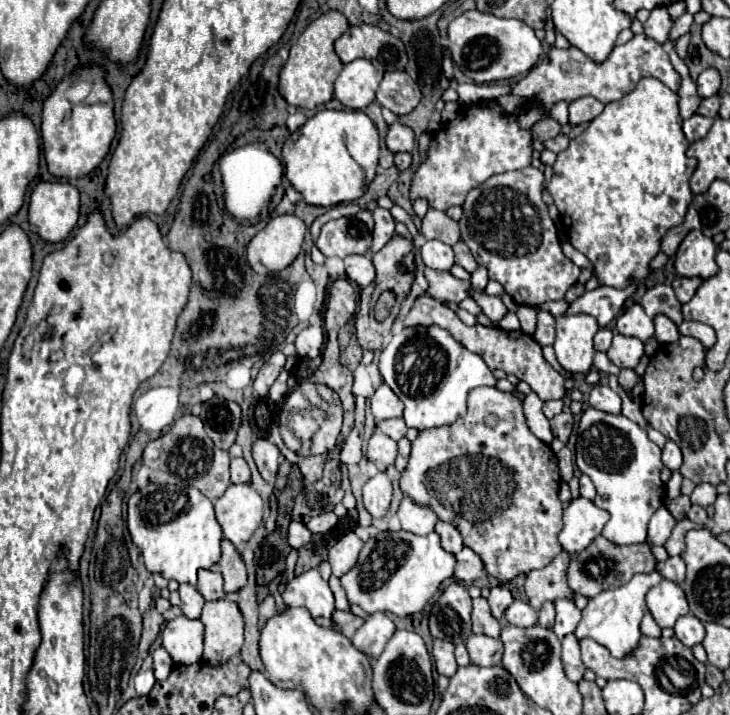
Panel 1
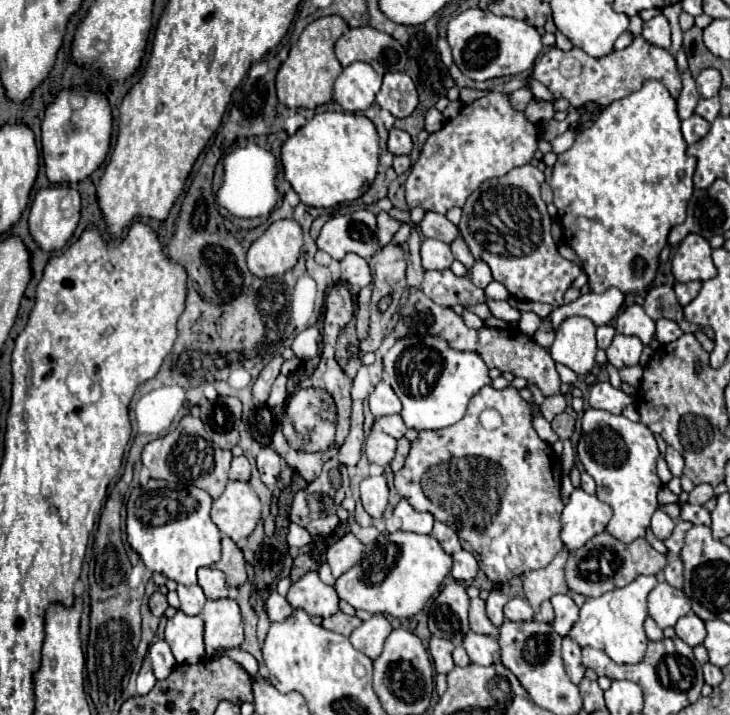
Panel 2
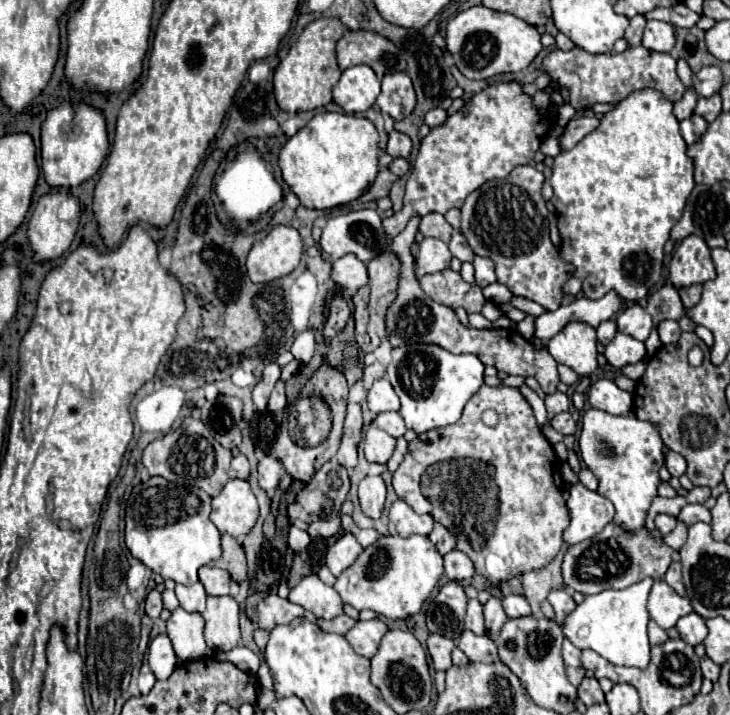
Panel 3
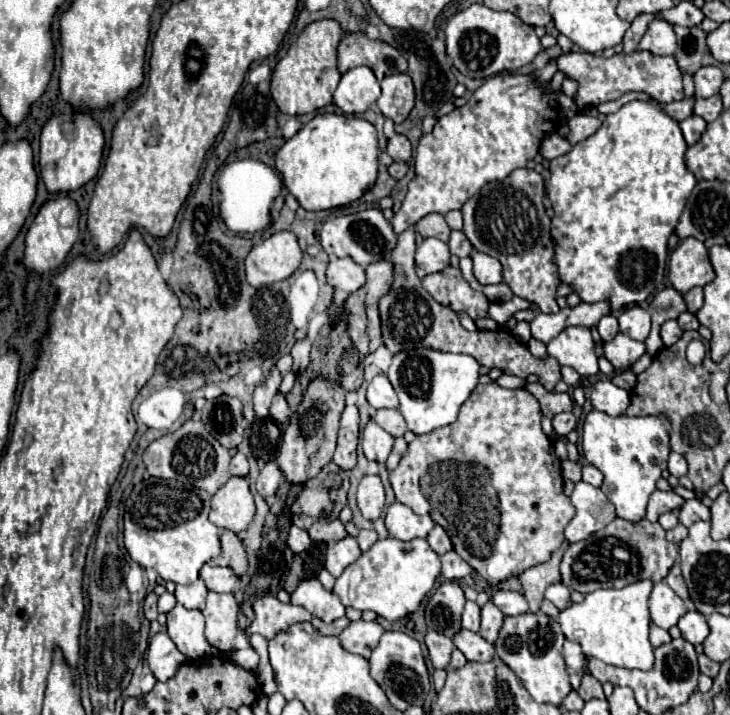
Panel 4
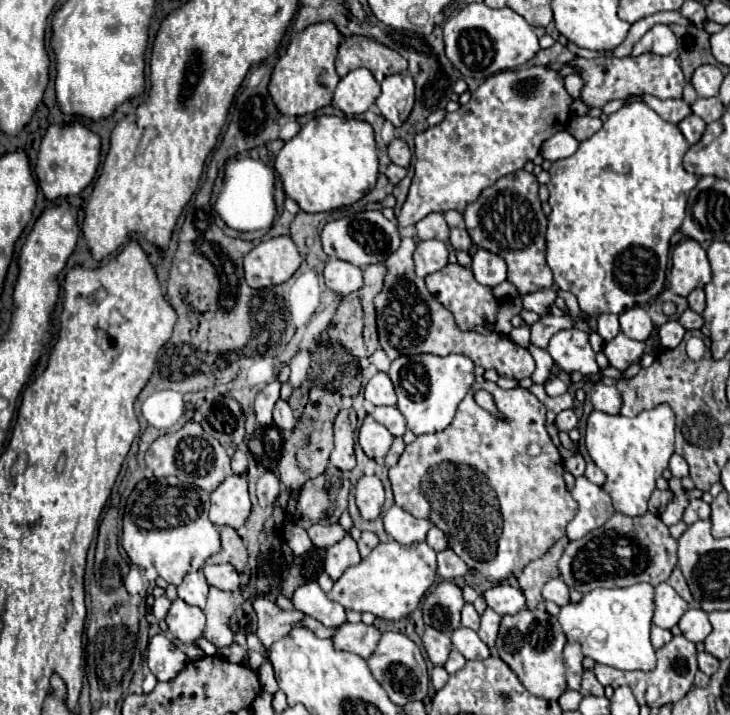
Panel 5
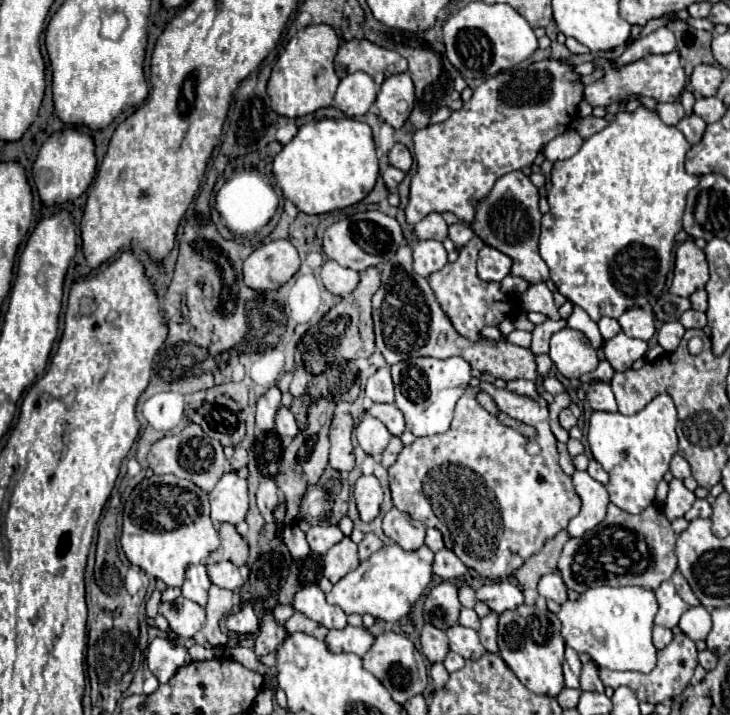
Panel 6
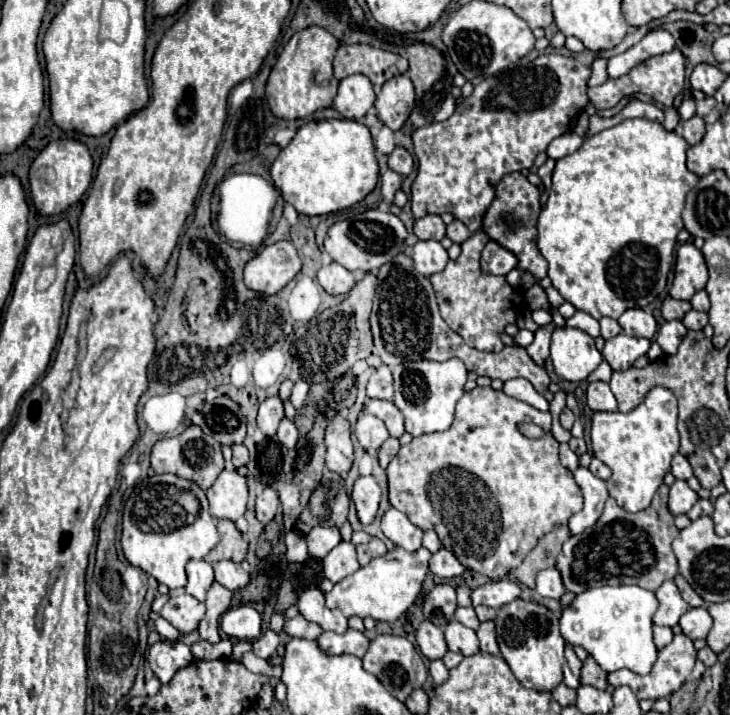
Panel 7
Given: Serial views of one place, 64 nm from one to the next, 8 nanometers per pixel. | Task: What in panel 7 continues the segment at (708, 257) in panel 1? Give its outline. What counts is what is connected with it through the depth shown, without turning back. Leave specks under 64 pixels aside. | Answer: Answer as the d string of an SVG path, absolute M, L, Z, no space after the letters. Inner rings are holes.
M686 242L676 252L674 266L674 282L670 288L670 296L678 300L690 300L698 290L702 290L708 282L708 268L702 252Z

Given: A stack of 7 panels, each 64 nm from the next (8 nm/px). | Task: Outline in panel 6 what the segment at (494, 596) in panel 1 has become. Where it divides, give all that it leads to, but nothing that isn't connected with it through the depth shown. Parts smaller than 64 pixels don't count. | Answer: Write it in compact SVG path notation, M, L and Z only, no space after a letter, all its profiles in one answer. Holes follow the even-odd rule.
M490 612L488 616L482 618L482 628L478 630L480 642L484 644L484 648L492 654L498 654L498 646L496 646L496 636L498 636L498 614Z

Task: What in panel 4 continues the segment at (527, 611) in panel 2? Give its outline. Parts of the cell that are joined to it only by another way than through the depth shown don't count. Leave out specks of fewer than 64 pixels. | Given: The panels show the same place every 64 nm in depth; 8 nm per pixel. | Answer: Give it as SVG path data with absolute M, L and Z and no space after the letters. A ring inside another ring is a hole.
M500 590L496 594L490 596L490 600L506 614L506 616L520 616L528 610L526 598L520 592L512 592L512 590Z

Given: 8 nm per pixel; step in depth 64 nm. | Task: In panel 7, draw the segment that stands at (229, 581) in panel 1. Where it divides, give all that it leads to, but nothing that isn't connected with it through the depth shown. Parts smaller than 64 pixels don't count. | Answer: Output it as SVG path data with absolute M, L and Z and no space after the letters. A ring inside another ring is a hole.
M220 520L218 522L218 534L220 542L218 546L206 556L210 564L218 560L232 560L232 562L242 562L248 552L248 540L236 530L234 522L230 520Z

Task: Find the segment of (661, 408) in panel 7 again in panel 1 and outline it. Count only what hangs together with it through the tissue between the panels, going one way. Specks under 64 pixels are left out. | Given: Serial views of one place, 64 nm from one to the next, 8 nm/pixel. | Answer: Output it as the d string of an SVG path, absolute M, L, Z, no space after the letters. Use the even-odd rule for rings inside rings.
M596 408L584 410L578 424L576 466L596 486L594 504L610 514L602 536L620 546L644 542L648 522L664 506L666 498L664 482L660 480L660 470L664 468L660 448L648 440L646 430L622 414L614 416Z

